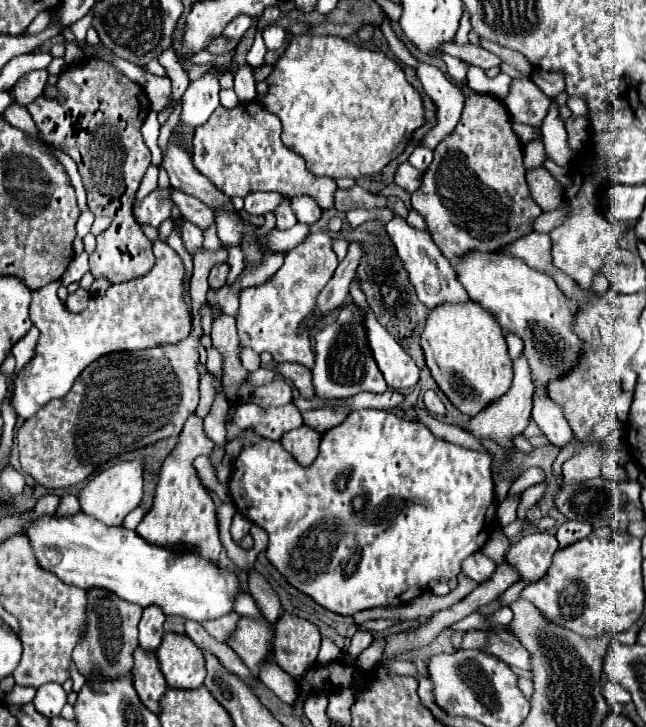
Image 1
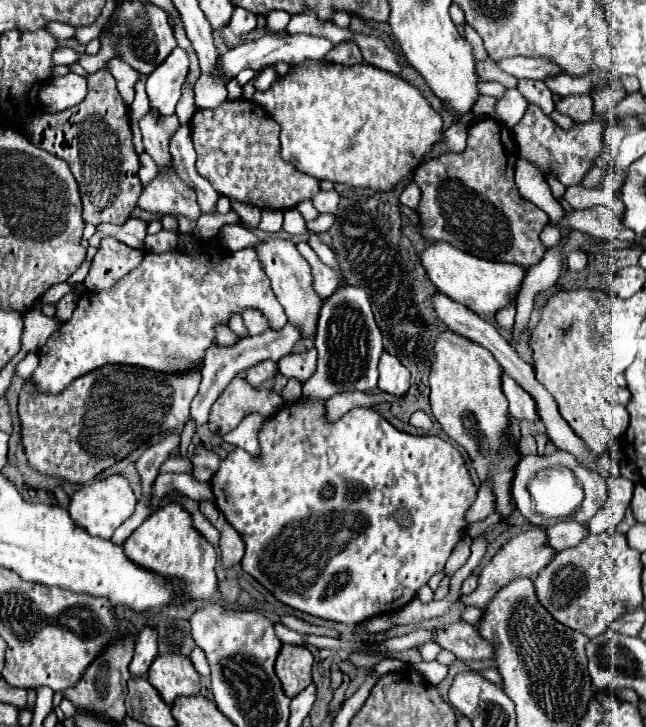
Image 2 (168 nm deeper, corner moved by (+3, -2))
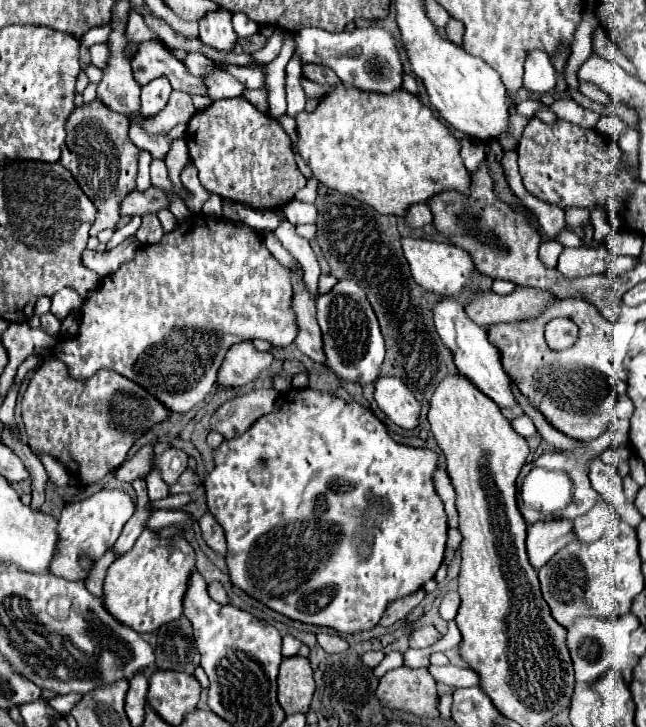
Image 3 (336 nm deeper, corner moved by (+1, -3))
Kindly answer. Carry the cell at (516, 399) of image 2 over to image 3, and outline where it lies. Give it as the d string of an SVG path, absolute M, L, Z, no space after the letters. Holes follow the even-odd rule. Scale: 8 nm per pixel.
M454 299L438 303L434 309L434 323L436 323L438 335L448 345L448 349L454 353L454 363L456 363L458 371L464 377L470 377L470 381L476 381L476 385L486 395L490 395L490 399L494 399L500 407L514 407L516 397L510 389L510 377L506 375L506 371L502 367L498 349L488 341L488 333L480 325L476 325L474 321L468 319L464 307L460 303L456 303Z

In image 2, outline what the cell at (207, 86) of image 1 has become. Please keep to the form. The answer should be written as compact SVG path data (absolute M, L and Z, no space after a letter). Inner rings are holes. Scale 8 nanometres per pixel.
M266 34L256 42L248 42L236 48L230 48L226 54L222 54L220 62L218 62L218 72L228 76L228 78L236 78L238 72L252 68L252 70L260 70L266 66L274 66L278 62L286 62L288 66L304 66L310 60L322 60L330 50L334 48L334 44L322 36L312 36L312 34L294 34L294 36L274 36L274 34Z

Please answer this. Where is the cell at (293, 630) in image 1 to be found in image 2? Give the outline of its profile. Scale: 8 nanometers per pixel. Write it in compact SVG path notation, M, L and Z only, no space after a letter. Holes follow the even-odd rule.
M288 644L282 646L276 658L276 674L288 698L298 696L304 688L308 688L308 684L312 684L312 664L314 658L308 648Z

